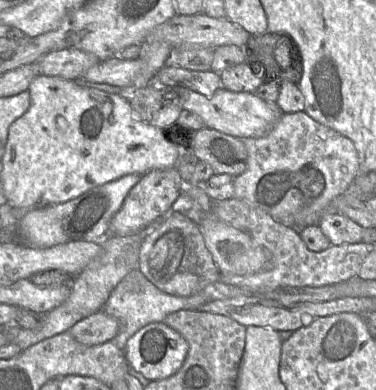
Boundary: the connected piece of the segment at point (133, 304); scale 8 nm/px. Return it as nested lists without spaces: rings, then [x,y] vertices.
[[[134,269],[112,290],[103,311],[119,322],[120,330],[111,342],[125,350],[128,340],[147,324],[162,322],[168,315],[180,310],[198,310],[204,304],[206,304],[206,297],[202,293],[191,297],[166,294],[154,286],[139,269]]]

